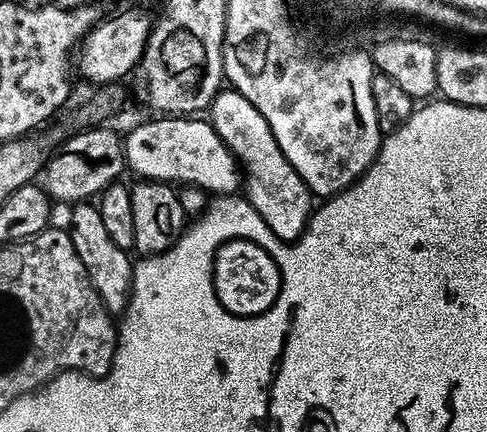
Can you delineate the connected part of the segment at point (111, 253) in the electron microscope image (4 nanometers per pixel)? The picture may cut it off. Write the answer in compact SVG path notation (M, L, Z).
M80 201L70 209L70 212L71 220L68 227L71 241L74 249L77 250L78 257L81 258L82 265L85 266L86 274L103 300L107 311L113 316L120 315L127 307L131 291L134 265L128 258L130 255L109 237L96 205L88 201Z

